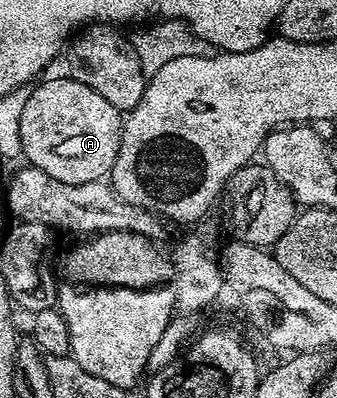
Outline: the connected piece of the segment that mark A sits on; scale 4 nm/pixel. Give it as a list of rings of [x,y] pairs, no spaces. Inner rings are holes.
[[[71,75],[52,77],[49,81],[41,80],[32,89],[25,101],[21,117],[21,151],[22,157],[31,168],[46,171],[50,179],[58,179],[62,183],[90,183],[107,178],[114,167],[114,159],[118,155],[120,136],[124,130],[124,117],[121,110],[115,109],[109,101],[102,99],[98,91],[90,91],[86,83],[77,81]]]

